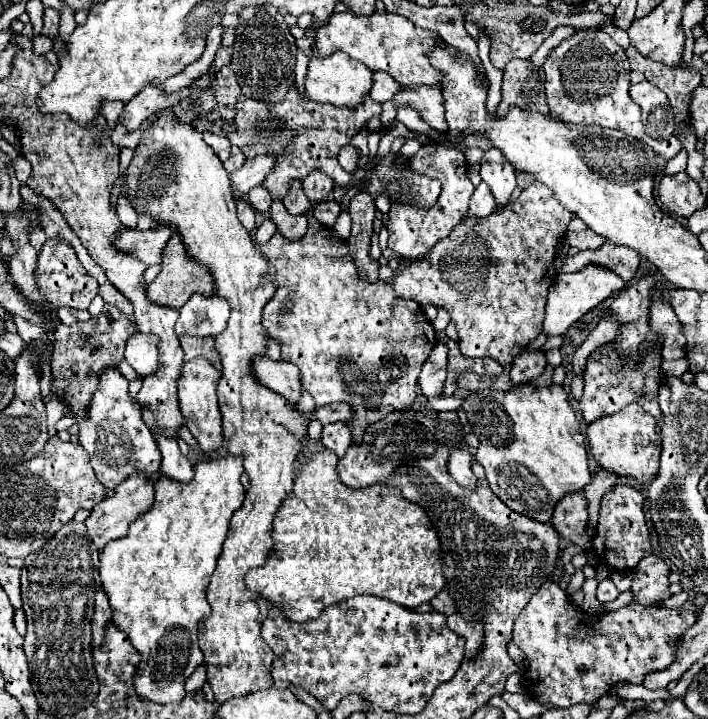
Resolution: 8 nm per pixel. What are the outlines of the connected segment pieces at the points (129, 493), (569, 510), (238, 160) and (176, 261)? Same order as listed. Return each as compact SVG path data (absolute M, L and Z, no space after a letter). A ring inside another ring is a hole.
M132 475L130 479L122 481L116 489L114 489L114 495L110 497L104 497L98 505L92 507L88 519L86 519L86 529L88 529L88 537L92 539L92 543L102 551L104 545L108 541L114 541L114 539L120 539L122 535L126 535L128 531L128 525L146 509L150 509L152 501L154 501L154 483L160 475L156 475L154 479L150 479L150 483L146 483L146 479L142 479L142 475Z
M584 491L568 493L554 505L552 525L562 539L586 548L591 542L590 536L584 536L586 523L588 523L588 501Z
M232 147L232 155L228 161L224 161L224 167L228 173L232 173L232 171L238 171L244 165L244 161L246 161L246 155L238 147Z
M178 231L172 233L168 245L164 247L164 257L162 257L162 271L158 273L158 277L148 285L148 293L150 301L154 303L162 303L174 309L180 309L182 303L186 301L186 297L190 297L194 291L204 293L204 295L212 295L214 293L214 277L210 273L210 269L202 263L198 263L196 259L192 259L184 247L182 235Z

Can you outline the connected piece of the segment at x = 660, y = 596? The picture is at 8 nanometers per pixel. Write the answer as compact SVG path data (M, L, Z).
M651 553L632 570L634 600L644 606L662 604L671 596L669 590L669 567L663 559Z

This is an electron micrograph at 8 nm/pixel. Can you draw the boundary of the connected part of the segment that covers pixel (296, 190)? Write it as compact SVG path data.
M292 179L292 181L290 181L288 193L286 193L286 197L282 199L282 203L284 203L284 207L288 209L288 213L292 213L292 215L306 213L306 211L310 211L310 207L312 207L312 203L308 201L308 197L304 195L302 181L298 181L298 179Z

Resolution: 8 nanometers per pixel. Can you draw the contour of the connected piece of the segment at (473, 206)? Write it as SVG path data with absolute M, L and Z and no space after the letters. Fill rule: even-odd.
M480 183L470 199L470 209L468 209L468 217L486 217L492 211L498 209L498 203L490 191L490 187L486 183Z

